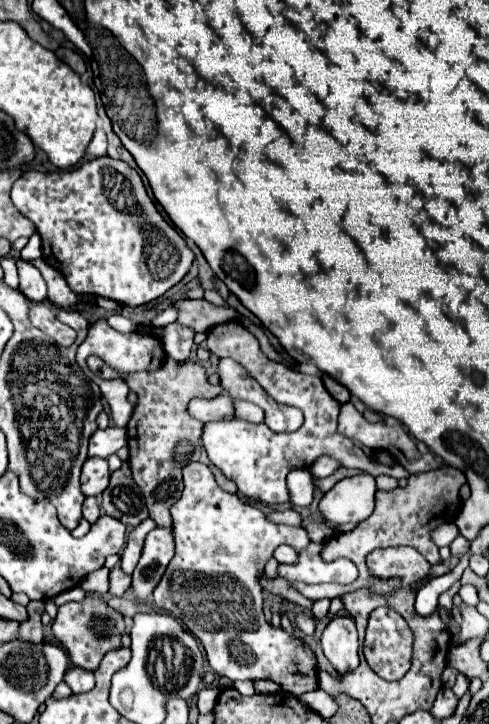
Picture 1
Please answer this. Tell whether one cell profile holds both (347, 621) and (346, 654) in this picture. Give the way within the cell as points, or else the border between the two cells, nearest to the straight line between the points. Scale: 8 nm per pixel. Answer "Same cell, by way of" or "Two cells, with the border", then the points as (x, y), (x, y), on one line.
Same cell, by way of (338, 626)

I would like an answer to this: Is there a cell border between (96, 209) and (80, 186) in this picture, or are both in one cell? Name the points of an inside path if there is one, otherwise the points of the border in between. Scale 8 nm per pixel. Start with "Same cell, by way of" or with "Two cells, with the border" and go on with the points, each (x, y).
Same cell, by way of (96, 204)

